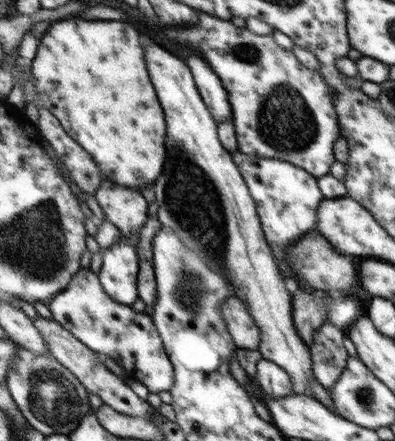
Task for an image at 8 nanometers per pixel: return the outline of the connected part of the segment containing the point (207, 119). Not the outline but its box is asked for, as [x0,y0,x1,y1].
[145,45,314,398]

